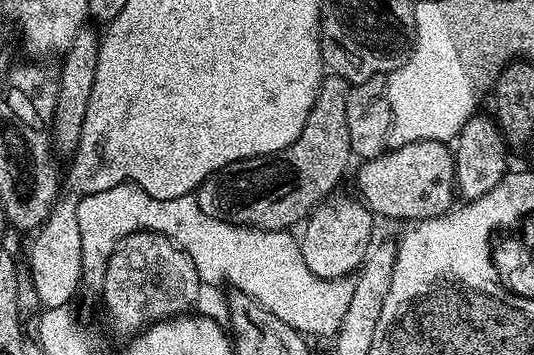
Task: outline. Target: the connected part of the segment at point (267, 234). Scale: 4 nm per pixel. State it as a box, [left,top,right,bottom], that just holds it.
[75,184,353,337]

